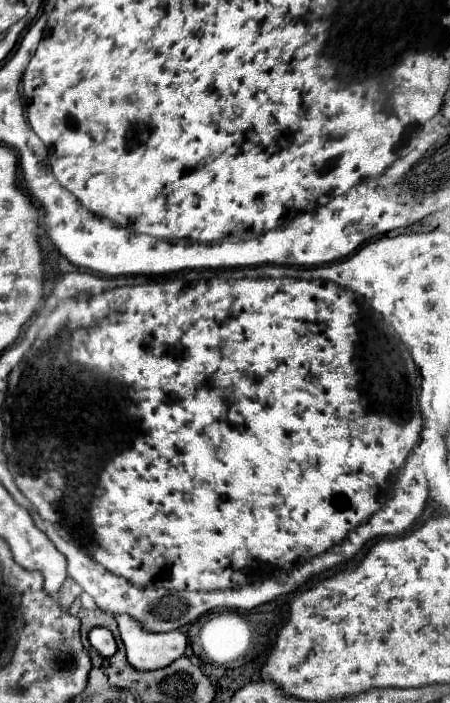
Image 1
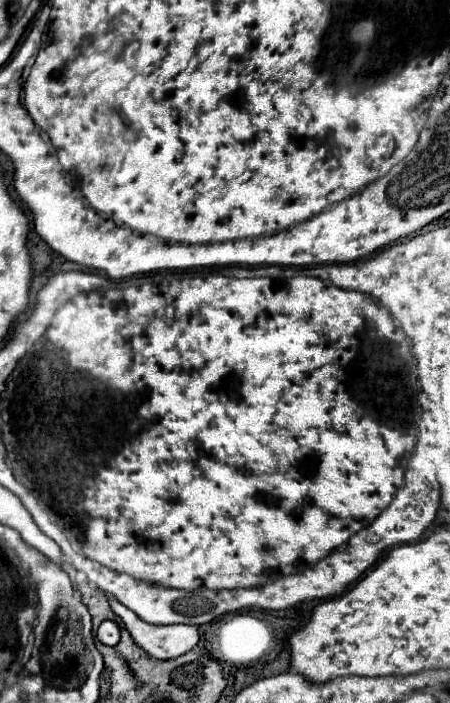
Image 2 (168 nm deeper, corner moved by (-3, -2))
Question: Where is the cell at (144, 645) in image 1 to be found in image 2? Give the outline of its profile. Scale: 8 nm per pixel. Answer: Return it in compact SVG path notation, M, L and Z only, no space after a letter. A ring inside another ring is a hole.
M109 601L109 603L111 603L113 613L123 621L127 631L131 633L131 639L153 659L161 659L161 661L175 659L175 657L191 651L199 641L199 629L193 625L151 625L151 623L137 619L137 615L133 615L133 611L129 611L127 607L121 607L117 601Z

